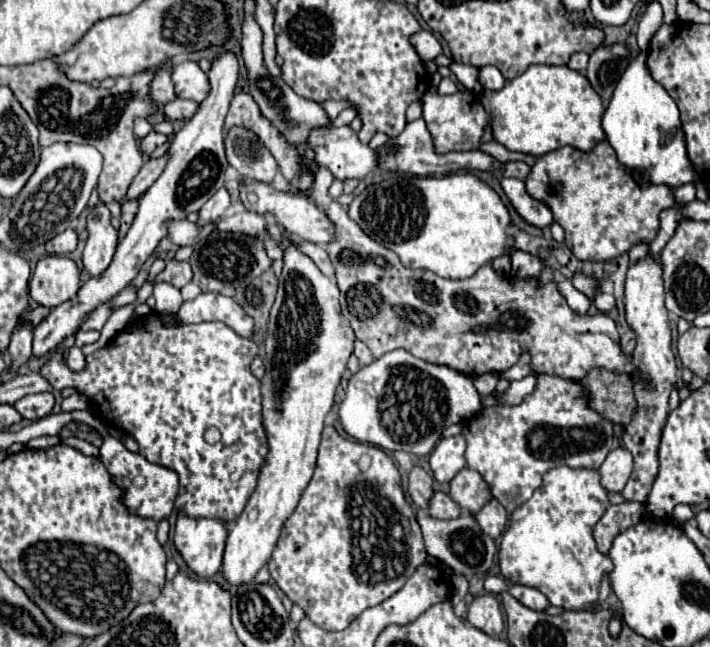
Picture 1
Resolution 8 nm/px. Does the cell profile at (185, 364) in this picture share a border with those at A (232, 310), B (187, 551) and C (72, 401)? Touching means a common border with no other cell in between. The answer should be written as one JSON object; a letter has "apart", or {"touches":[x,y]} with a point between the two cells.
{"A":{"touches":[214,321]},"B":{"touches":[204,517]},"C":{"touches":[86,395]}}

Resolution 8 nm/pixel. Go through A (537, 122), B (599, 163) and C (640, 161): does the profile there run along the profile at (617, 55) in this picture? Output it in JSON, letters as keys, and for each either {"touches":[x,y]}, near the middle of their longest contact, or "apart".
{"A":{"touches":[593,88]},"B":"apart","C":{"touches":[620,78]}}

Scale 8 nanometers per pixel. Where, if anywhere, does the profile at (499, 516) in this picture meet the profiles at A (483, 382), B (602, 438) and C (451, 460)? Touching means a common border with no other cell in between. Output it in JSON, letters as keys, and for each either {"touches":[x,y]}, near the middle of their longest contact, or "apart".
{"A":"apart","B":{"touches":[500,503]},"C":"apart"}

